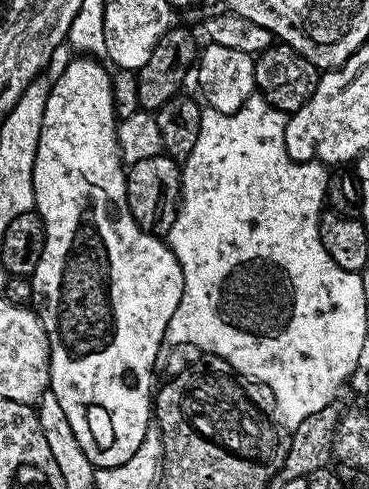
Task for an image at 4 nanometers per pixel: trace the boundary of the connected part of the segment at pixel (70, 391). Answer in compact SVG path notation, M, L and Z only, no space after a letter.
M78 55L75 61L66 65L66 70L57 78L53 78L48 107L44 107L44 127L40 127L40 143L36 147L36 163L34 164L34 209L42 216L46 228L44 255L40 255L40 263L36 263L36 271L29 278L30 293L34 296L32 308L38 314L40 323L46 332L50 344L50 388L56 395L60 407L64 407L64 415L68 415L68 423L72 427L72 435L76 435L84 455L95 469L104 467L120 467L127 459L136 455L136 447L144 439L146 430L152 425L152 389L150 393L150 376L154 373L154 364L159 364L160 354L164 349L168 319L172 319L172 311L180 303L180 295L184 291L184 275L176 255L163 238L146 233L132 219L132 211L126 198L126 169L122 152L118 150L118 118L114 116L114 100L110 86L111 74L106 73L107 66L98 59Z

